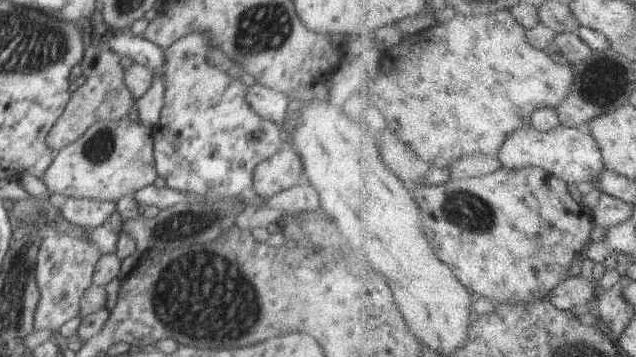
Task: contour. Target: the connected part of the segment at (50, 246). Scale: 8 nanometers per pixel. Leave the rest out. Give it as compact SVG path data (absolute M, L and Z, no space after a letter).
M57 231L42 240L36 255L36 282L40 301L34 311L33 331L59 331L75 316L81 315L81 299L93 285L93 274L101 251L86 237L77 239Z

